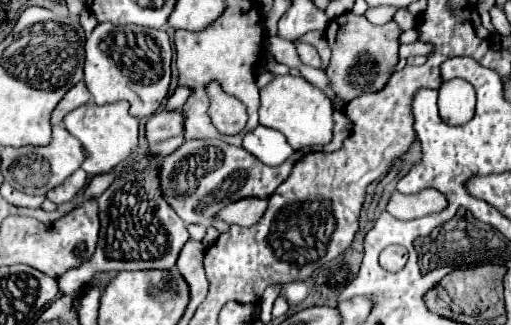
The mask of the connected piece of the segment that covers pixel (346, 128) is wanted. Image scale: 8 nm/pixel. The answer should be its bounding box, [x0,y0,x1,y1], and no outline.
[311,111,351,153]

